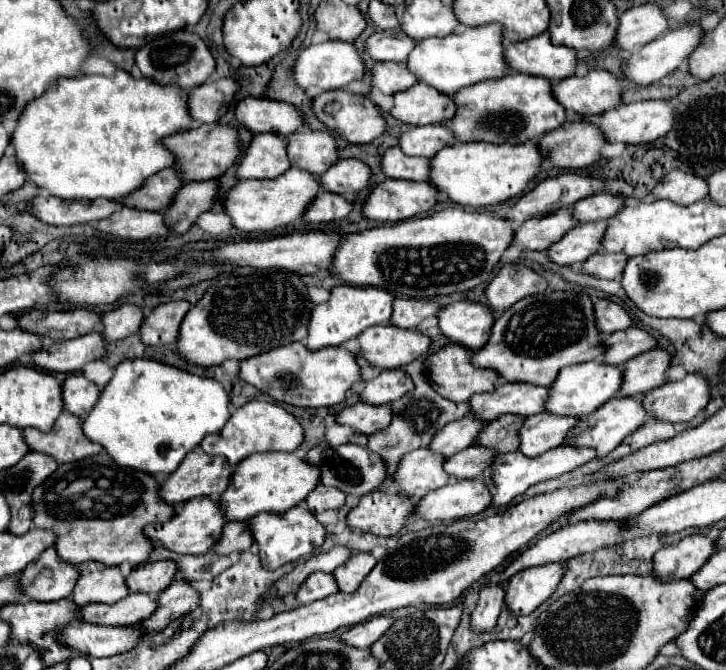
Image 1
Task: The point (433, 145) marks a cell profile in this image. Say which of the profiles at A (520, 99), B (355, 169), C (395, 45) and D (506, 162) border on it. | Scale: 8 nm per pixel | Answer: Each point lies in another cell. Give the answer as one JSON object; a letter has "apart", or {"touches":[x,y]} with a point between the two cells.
{"A":{"touches":[451,130]},"B":"apart","C":"apart","D":{"touches":[442,148]}}

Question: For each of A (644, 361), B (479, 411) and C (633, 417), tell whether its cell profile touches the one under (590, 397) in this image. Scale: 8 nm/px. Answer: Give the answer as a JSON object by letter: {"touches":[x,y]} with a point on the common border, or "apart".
{"A":{"touches":[622,381]},"B":{"touches":[545,399]},"C":{"touches":[599,407]}}

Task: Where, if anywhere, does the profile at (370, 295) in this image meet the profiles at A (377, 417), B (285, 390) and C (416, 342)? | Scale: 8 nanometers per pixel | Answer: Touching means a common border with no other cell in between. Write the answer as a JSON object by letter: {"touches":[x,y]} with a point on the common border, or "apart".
{"A":"apart","B":{"touches":[320,348]},"C":{"touches":[371,326]}}

